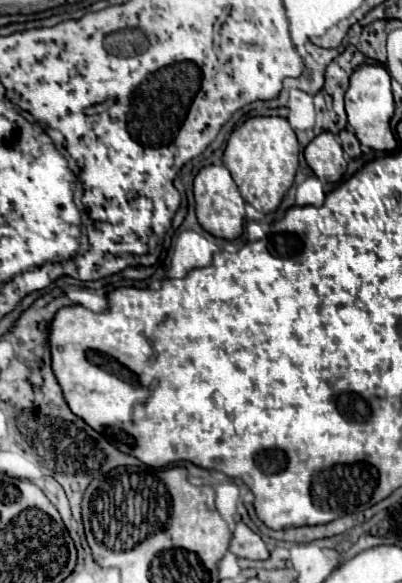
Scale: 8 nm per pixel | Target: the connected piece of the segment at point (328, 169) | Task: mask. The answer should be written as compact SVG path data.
M319 133L305 147L305 161L323 183L339 181L347 169L343 149L333 133Z

